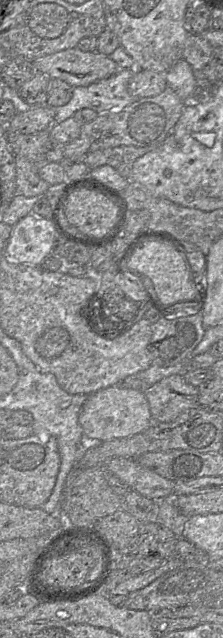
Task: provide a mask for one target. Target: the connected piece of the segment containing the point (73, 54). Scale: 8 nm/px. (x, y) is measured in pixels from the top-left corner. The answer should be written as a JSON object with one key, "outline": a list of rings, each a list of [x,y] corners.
{"outline":[[[68,48],[34,60],[38,72],[59,78],[73,87],[88,86],[115,74],[119,68],[114,60],[98,51]]]}

